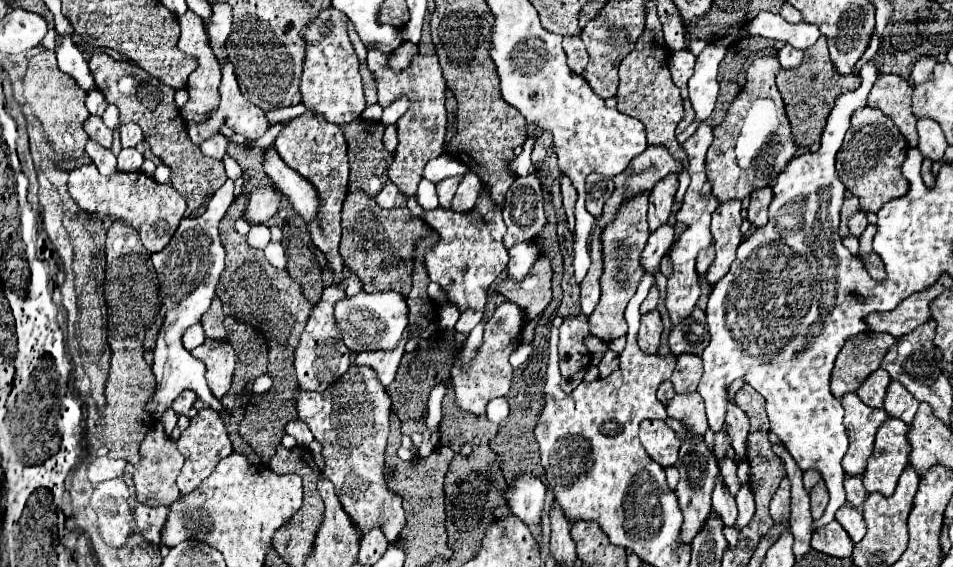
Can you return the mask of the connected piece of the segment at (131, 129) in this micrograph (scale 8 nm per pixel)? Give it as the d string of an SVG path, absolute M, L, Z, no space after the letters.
M124 124L124 126L120 126L120 140L122 140L124 148L130 148L130 146L136 146L138 142L142 142L144 134L142 134L140 126Z

